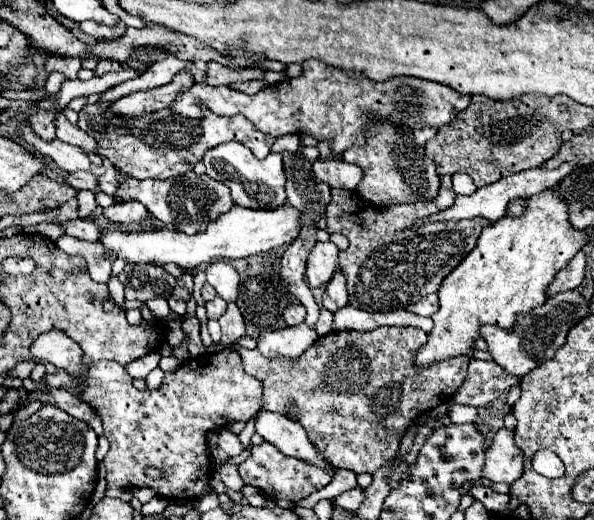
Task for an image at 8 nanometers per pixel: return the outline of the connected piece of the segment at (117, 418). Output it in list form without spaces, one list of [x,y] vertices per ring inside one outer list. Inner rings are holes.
[[[224,348],[216,354],[204,354],[200,358],[186,360],[178,370],[170,370],[164,374],[162,386],[150,390],[138,390],[134,388],[134,378],[128,374],[128,370],[114,362],[114,360],[100,360],[98,364],[92,364],[90,368],[80,368],[78,376],[86,380],[82,386],[82,392],[78,396],[88,402],[96,414],[102,418],[104,424],[104,436],[110,442],[110,450],[104,458],[106,464],[106,482],[112,488],[152,488],[164,498],[176,498],[170,502],[186,504],[192,502],[212,490],[212,460],[206,456],[206,434],[210,430],[220,430],[224,424],[228,426],[234,420],[248,422],[260,408],[262,408],[262,384],[258,378],[250,376],[242,368],[242,358],[236,350]],[[146,468],[158,468],[162,470],[162,478],[150,478],[146,476]]]

